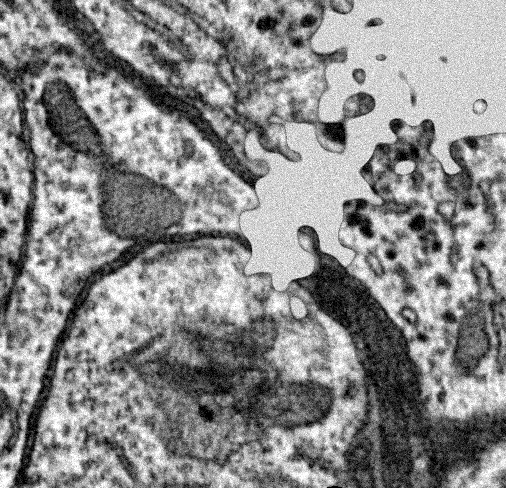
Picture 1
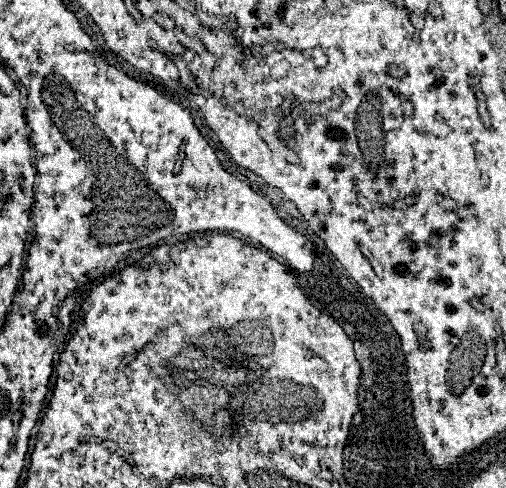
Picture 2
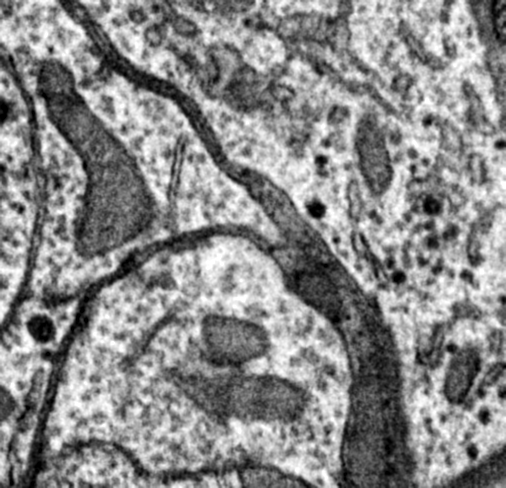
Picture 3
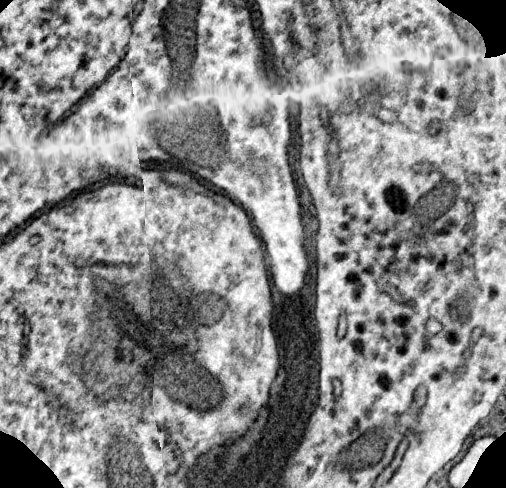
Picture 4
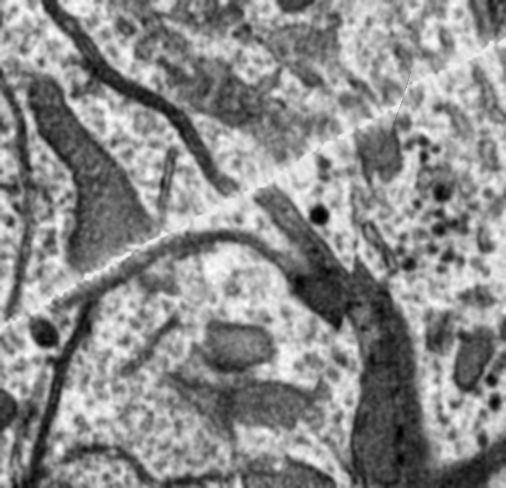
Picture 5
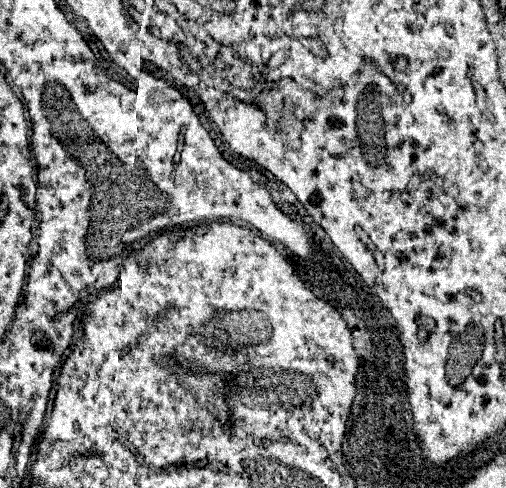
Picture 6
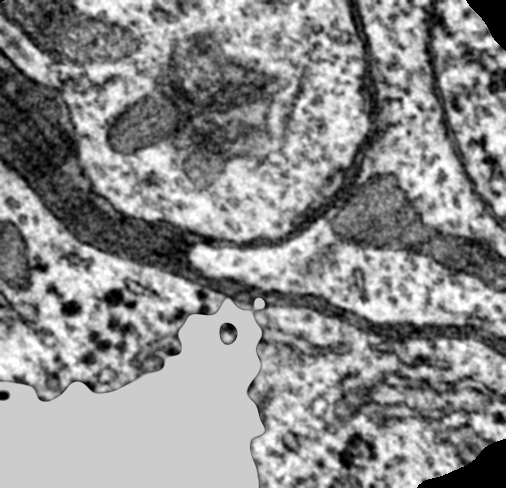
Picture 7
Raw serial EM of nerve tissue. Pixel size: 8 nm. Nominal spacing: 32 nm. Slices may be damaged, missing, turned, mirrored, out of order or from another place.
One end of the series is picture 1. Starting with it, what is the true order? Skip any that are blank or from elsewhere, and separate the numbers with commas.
1, 4, 7, 2, 6, 5, 3

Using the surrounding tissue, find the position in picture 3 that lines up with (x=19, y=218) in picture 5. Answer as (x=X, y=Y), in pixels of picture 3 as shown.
(x=29, y=206)

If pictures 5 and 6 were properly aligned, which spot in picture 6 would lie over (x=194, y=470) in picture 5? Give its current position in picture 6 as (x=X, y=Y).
(x=191, y=453)

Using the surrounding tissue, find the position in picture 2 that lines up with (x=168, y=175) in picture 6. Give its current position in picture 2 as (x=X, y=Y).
(x=168, y=187)

